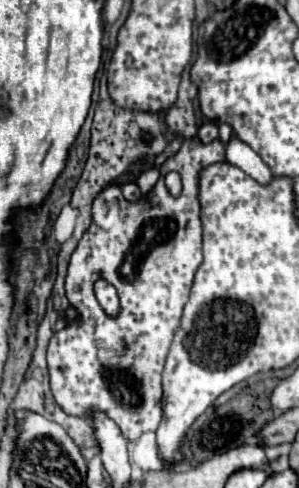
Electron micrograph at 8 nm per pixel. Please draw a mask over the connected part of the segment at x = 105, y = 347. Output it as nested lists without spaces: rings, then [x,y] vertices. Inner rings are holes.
[[[186,138],[180,150],[168,158],[160,168],[160,178],[156,186],[138,202],[124,200],[118,186],[104,188],[92,208],[92,224],[84,232],[78,248],[72,254],[68,274],[66,274],[66,296],[74,308],[78,308],[78,322],[70,324],[62,332],[56,332],[48,346],[48,370],[50,370],[50,386],[56,402],[64,412],[82,416],[86,408],[98,408],[106,412],[122,430],[128,440],[136,440],[140,434],[156,430],[162,418],[162,384],[160,374],[164,368],[164,360],[178,330],[182,308],[188,300],[190,286],[194,274],[202,262],[202,222],[200,222],[200,202],[198,202],[198,174],[202,168],[224,162],[224,142],[212,140],[210,144],[202,144],[200,138]],[[170,170],[182,172],[182,194],[178,198],[170,196],[164,186],[164,176]],[[104,278],[110,282],[120,294],[120,314],[118,318],[108,318],[104,310],[96,310],[94,282]]]

